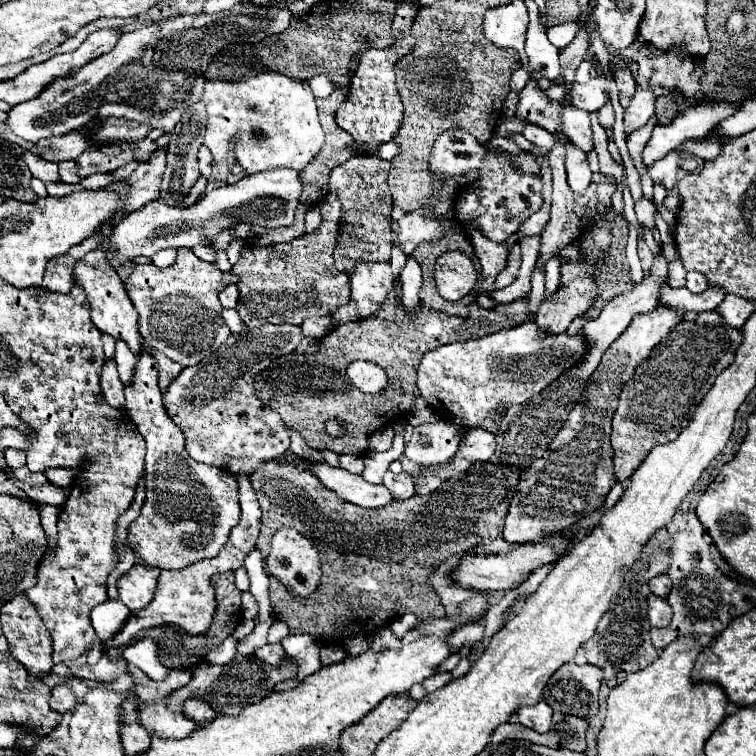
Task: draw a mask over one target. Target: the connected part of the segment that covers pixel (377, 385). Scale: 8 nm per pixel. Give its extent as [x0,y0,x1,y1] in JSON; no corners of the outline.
[347,361,387,393]

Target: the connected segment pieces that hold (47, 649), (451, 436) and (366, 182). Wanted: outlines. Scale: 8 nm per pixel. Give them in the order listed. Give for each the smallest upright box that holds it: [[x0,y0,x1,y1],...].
[[1,593,53,677],[405,419,463,467],[329,157,391,273]]

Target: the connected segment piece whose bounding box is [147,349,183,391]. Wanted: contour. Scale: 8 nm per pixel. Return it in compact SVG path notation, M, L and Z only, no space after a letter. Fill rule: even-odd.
M147 349L151 355L153 355L153 359L157 361L157 365L159 365L159 387L161 387L161 391L165 391L167 389L167 385L177 377L177 373L181 373L181 369L183 369L183 365L179 365L179 363L175 363L175 361L171 361L171 359L167 359L161 351L157 351L157 349Z

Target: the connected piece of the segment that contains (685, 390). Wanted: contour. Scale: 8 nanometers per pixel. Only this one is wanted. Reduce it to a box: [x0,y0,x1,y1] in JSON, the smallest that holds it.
[611,309,741,483]

